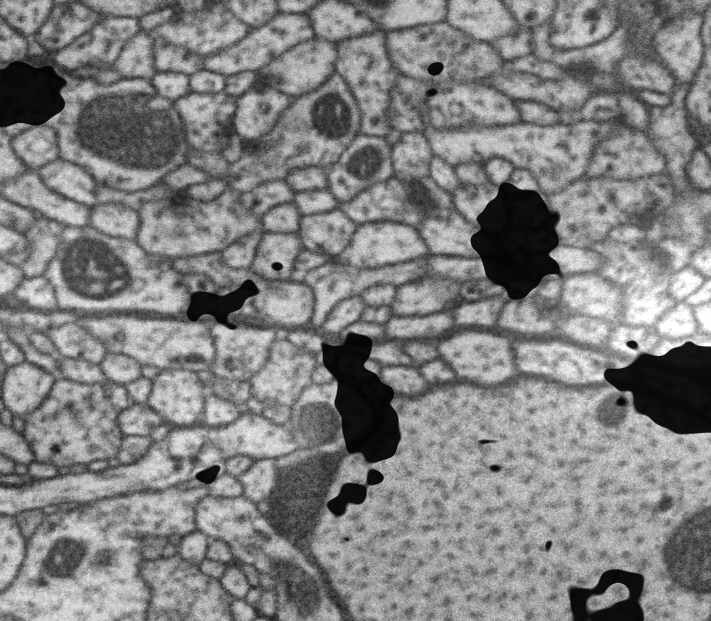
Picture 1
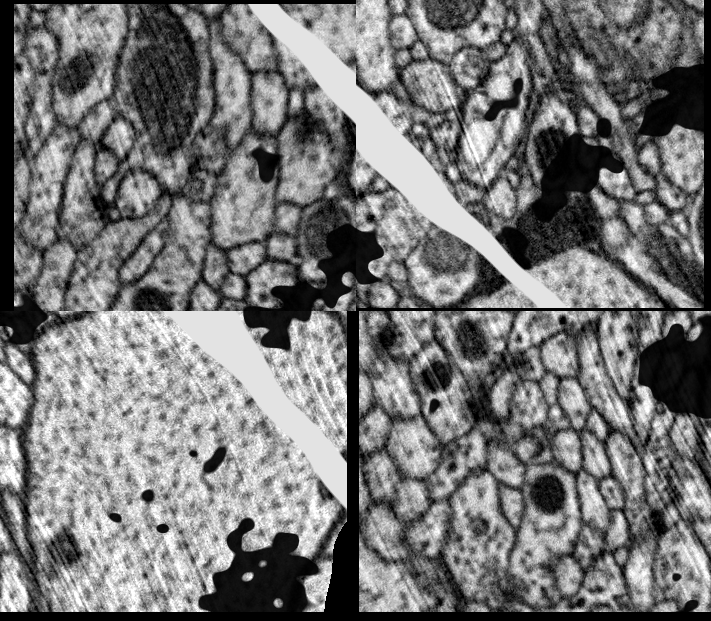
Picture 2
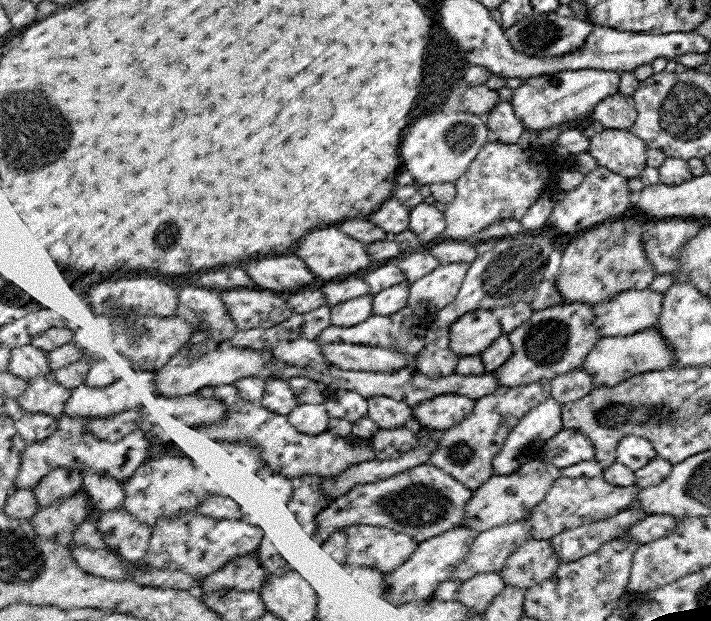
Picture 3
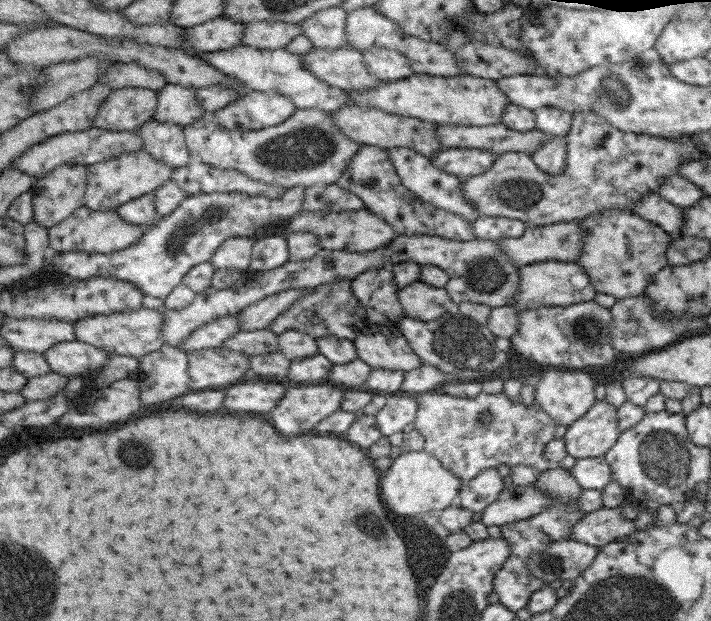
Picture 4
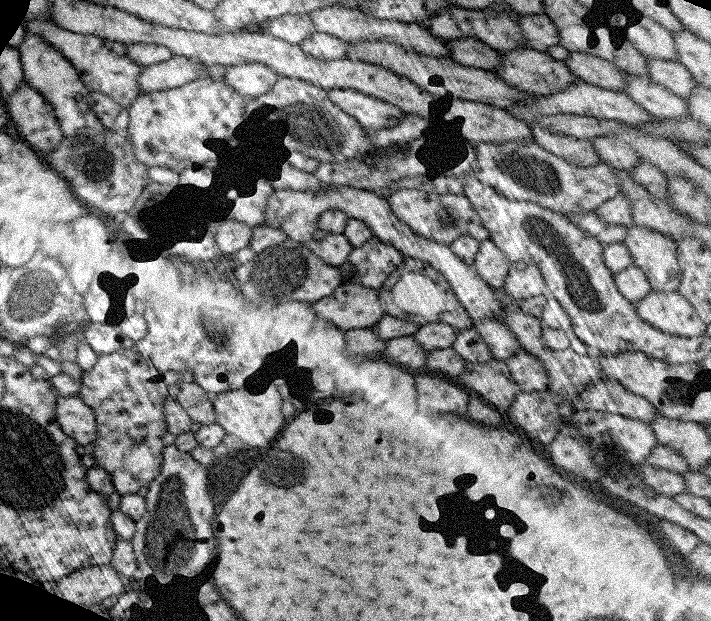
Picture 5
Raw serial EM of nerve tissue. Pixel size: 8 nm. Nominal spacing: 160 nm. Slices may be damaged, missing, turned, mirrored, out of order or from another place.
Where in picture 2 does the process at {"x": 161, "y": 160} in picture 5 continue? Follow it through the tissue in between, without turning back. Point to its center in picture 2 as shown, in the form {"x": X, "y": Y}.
{"x": 243, "y": 26}

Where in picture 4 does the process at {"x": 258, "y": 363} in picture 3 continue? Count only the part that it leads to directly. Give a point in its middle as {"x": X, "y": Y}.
{"x": 137, "y": 333}

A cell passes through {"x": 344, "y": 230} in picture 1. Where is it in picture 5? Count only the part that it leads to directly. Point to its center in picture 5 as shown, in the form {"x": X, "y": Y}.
{"x": 332, "y": 249}

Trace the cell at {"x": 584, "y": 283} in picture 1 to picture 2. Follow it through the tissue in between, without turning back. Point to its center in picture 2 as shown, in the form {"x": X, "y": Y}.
{"x": 683, "y": 569}

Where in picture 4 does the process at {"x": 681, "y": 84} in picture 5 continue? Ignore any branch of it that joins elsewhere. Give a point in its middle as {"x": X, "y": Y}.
{"x": 195, "y": 8}

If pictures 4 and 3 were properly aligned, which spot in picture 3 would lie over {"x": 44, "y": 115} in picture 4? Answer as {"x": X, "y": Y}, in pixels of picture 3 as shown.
{"x": 134, "y": 614}

